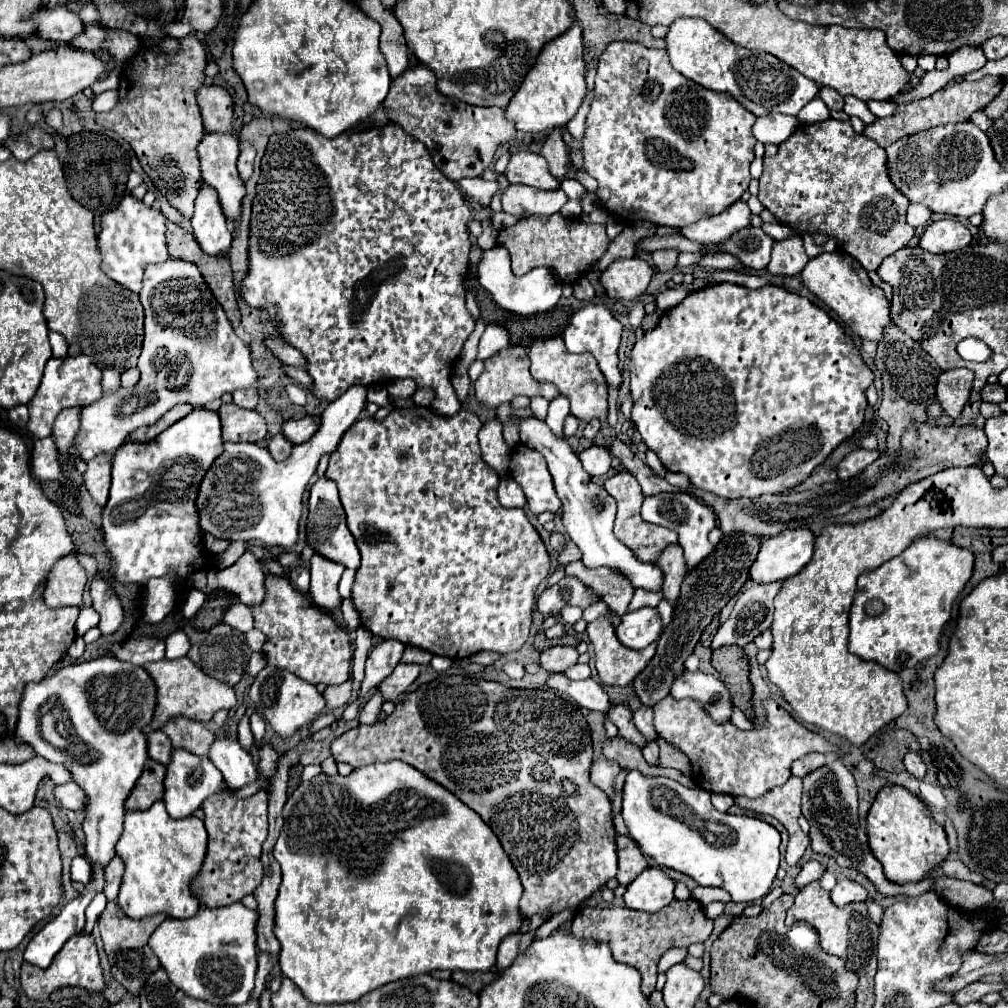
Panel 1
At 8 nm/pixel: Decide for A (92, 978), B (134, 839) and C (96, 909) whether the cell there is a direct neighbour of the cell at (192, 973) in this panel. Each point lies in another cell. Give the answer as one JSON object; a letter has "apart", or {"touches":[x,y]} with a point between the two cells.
{"A":"apart","B":{"touches":[186,917]},"C":"apart"}

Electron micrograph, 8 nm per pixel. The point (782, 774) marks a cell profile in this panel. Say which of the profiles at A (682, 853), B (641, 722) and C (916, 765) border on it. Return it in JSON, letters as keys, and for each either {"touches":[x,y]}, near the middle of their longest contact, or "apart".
{"A":{"touches":[703,789]},"B":{"touches":[653,724]},"C":"apart"}

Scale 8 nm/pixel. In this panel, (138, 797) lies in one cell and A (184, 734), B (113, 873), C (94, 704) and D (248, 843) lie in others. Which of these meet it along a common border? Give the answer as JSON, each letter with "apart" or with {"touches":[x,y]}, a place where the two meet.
{"A":"apart","B":"apart","C":{"touches":[135,784]},"D":"apart"}

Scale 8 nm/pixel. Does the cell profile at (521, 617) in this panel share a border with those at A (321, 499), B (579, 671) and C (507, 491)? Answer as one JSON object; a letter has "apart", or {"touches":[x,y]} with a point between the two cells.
{"A":{"touches":[345,518]},"B":"apart","C":{"touches":[499,502]}}

